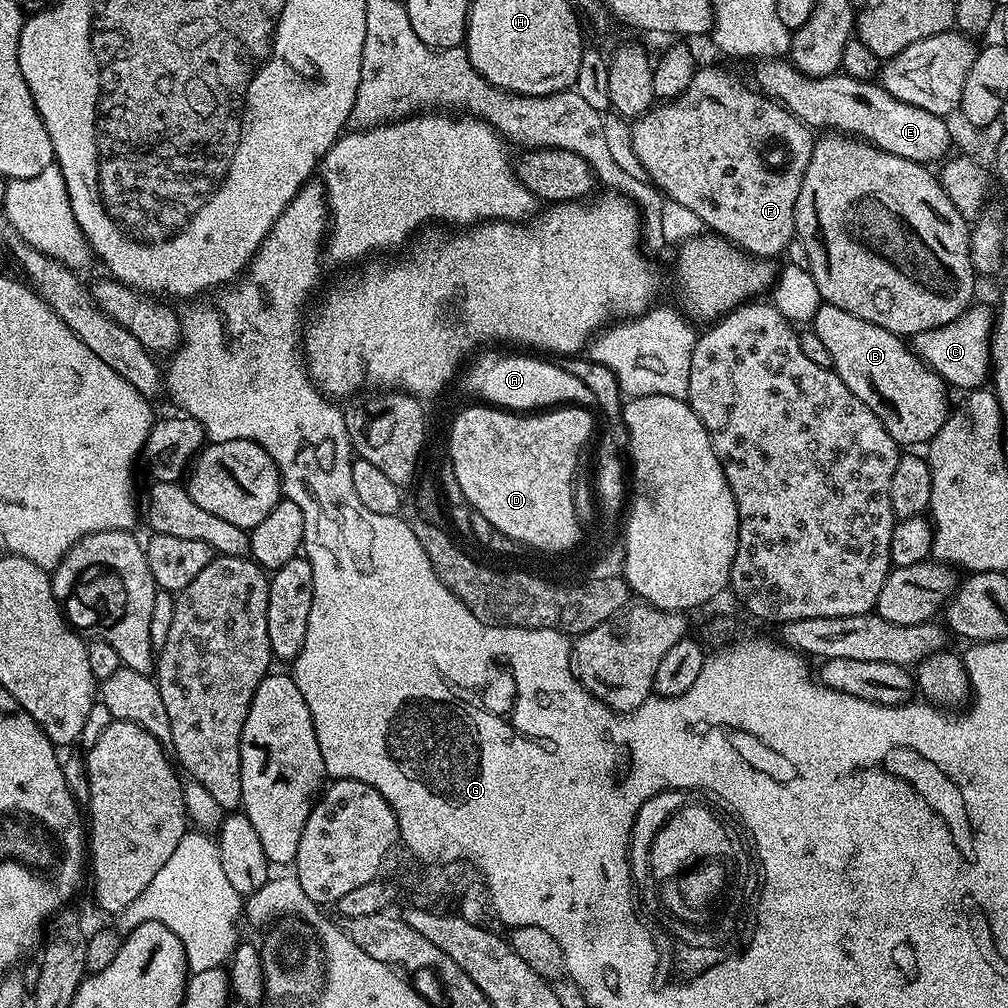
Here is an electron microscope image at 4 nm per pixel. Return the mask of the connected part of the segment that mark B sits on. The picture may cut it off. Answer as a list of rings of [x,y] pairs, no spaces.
[[[821,303],[820,309],[816,311],[816,317],[810,321],[810,328],[811,331],[818,334],[818,338],[822,338],[826,350],[830,350],[832,368],[836,375],[842,378],[844,385],[863,404],[870,406],[870,410],[874,410],[878,422],[882,422],[882,426],[886,426],[886,434],[890,434],[890,438],[894,438],[897,446],[927,445],[928,441],[934,438],[934,434],[938,434],[938,430],[942,430],[950,411],[949,389],[940,375],[925,366],[917,356],[912,355],[901,337],[882,326],[874,326],[854,314],[846,314],[846,310],[838,310],[838,306],[825,303]]]

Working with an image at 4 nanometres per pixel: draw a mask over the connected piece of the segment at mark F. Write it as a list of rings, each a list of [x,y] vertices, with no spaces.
[[[701,67],[694,74],[690,86],[686,86],[686,90],[677,100],[657,103],[649,108],[644,115],[636,117],[631,125],[633,150],[638,156],[638,161],[645,168],[647,179],[655,184],[667,199],[680,202],[687,209],[694,210],[705,229],[711,230],[723,240],[729,240],[736,247],[742,248],[746,252],[751,252],[753,256],[763,256],[765,258],[777,258],[776,256],[778,256],[780,258],[785,255],[788,244],[791,243],[796,234],[794,206],[798,202],[798,190],[802,188],[802,174],[806,174],[806,166],[810,162],[814,132],[808,125],[803,124],[798,117],[790,114],[790,110],[786,110],[781,104],[768,99],[767,96],[759,91],[749,88],[743,88],[724,68]]]

